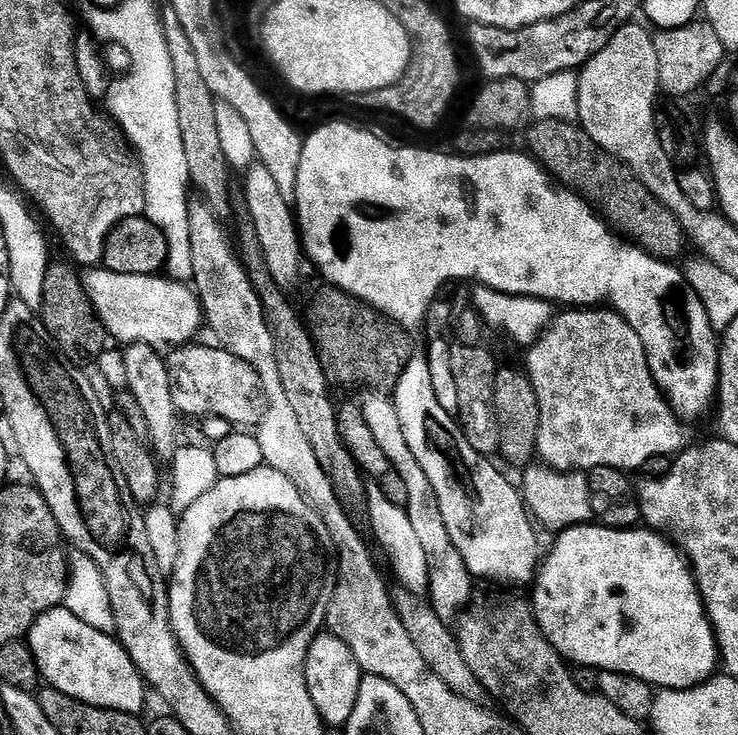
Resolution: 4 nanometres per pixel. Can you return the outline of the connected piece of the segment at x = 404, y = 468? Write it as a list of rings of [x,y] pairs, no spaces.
[[[391,399],[363,401],[362,407],[366,426],[370,428],[374,442],[381,447],[381,452],[388,459],[391,471],[394,476],[396,472],[401,486],[404,487],[404,496],[408,499],[406,511],[412,529],[422,545],[422,551],[426,554],[426,566],[430,574],[427,599],[438,618],[446,622],[455,621],[467,609],[474,595],[474,589],[472,589],[474,578],[462,554],[458,554],[454,542],[450,542],[450,534],[446,534],[446,522],[442,522],[442,510],[438,510],[438,498],[430,486],[430,480],[426,478],[426,474],[415,461],[414,454],[410,454],[410,448],[406,446],[402,426],[398,423],[398,410],[392,405]]]

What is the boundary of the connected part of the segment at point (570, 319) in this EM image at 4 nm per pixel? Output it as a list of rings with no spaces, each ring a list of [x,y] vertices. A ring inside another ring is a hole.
[[[592,310],[561,311],[564,313],[561,316],[559,313],[553,319],[552,323],[541,334],[537,343],[529,347],[526,352],[528,354],[526,375],[532,381],[534,394],[538,398],[538,406],[540,407],[540,425],[538,426],[538,438],[536,439],[536,451],[539,459],[544,459],[541,461],[547,467],[557,468],[560,472],[583,472],[586,474],[591,468],[619,468],[621,470],[632,468],[632,470],[638,470],[646,458],[656,460],[661,456],[669,455],[668,457],[671,457],[673,454],[679,453],[682,444],[679,444],[676,439],[680,436],[679,426],[681,427],[681,425],[677,422],[672,409],[668,407],[667,401],[656,386],[656,380],[653,379],[652,372],[648,369],[648,359],[644,357],[640,347],[638,334],[634,334],[632,327],[615,310],[607,310],[608,312],[588,311]]]

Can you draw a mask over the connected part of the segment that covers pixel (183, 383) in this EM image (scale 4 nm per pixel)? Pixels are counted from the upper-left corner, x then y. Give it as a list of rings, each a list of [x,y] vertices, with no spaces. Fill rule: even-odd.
[[[219,346],[177,347],[167,357],[169,384],[177,413],[199,418],[222,418],[233,426],[259,425],[262,415],[262,393],[258,374],[246,362],[234,358]]]

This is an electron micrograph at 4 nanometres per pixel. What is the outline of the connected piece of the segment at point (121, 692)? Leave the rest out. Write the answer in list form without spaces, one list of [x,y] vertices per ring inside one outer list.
[[[66,607],[49,608],[26,633],[26,645],[36,660],[43,683],[95,708],[143,713],[146,685],[130,654],[113,635],[86,626]]]

